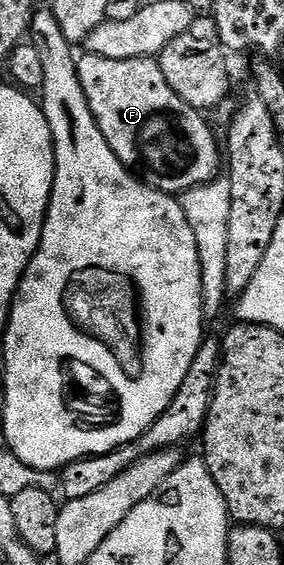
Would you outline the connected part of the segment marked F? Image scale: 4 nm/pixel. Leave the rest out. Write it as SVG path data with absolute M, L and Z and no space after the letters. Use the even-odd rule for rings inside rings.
M84 52L75 66L105 143L123 165L141 174L144 185L182 195L220 176L221 145L215 142L210 123L169 87L156 58L101 59L101 55Z

